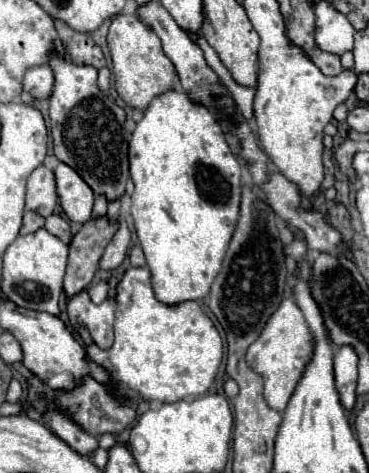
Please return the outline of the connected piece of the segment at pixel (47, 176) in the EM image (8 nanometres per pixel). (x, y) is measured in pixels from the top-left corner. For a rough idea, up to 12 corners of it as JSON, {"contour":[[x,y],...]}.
{"contour":[[38,166],[26,184],[26,210],[48,218],[58,204],[54,172]]}

